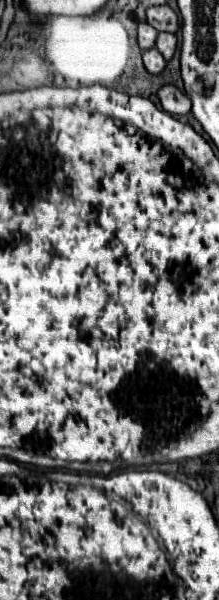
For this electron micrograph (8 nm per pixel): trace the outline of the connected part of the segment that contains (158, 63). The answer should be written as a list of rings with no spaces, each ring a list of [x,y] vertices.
[[[150,48],[150,50],[144,50],[142,52],[142,60],[144,60],[144,66],[148,72],[152,74],[160,74],[166,66],[166,60],[162,58],[162,54],[156,50],[156,48]]]

